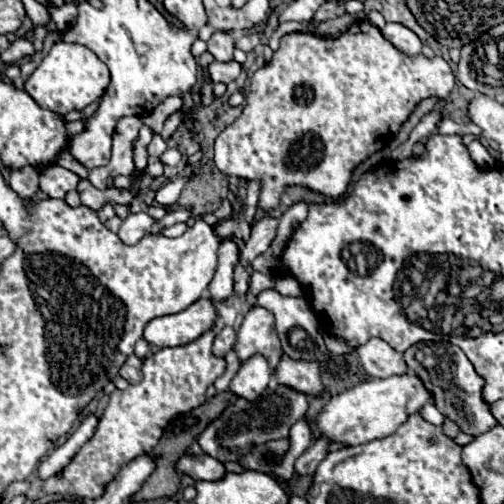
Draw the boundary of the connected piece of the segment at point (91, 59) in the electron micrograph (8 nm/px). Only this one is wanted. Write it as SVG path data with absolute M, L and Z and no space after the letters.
M57 41L49 55L41 61L35 73L25 83L25 91L37 101L39 107L49 109L53 113L67 113L67 111L83 111L87 105L97 101L105 89L109 87L109 69L107 65L87 47L71 45Z

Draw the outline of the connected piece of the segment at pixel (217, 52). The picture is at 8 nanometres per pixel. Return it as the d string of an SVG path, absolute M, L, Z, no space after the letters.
M217 31L211 35L211 39L207 41L209 53L217 59L217 61L233 61L233 49L235 49L235 41L231 37L231 33L225 31Z

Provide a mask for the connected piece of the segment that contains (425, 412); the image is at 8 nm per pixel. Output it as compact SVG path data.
M433 403L421 407L421 409L419 409L419 415L421 415L425 421L433 423L433 425L441 425L441 423L443 423L443 415L437 411L437 407L435 407Z

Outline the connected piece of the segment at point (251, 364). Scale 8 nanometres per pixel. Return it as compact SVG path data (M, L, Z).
M253 355L245 361L231 381L231 391L247 401L255 401L271 379L271 367L263 355Z

